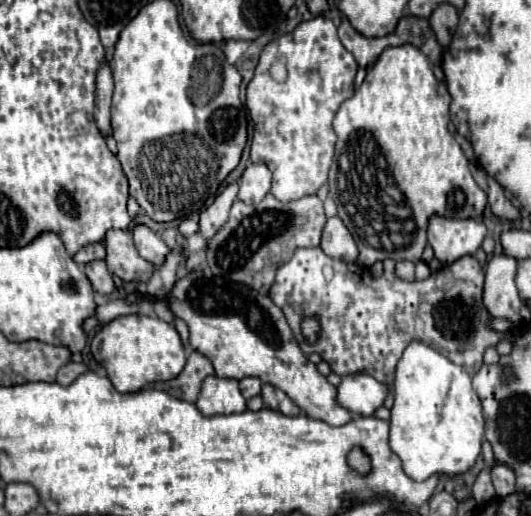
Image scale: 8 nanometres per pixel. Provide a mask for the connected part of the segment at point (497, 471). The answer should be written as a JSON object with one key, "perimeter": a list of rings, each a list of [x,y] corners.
{"perimeter":[[[493,462],[491,480],[497,490],[497,496],[507,496],[507,494],[515,492],[515,472],[507,464]]]}

